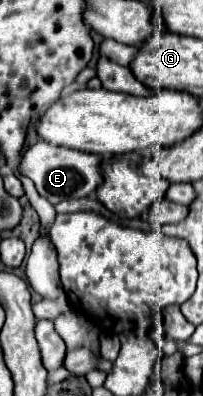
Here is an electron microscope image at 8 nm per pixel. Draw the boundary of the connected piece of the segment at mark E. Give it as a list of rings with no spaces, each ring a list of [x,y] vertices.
[[[35,142],[21,158],[21,172],[29,176],[37,188],[37,192],[47,198],[51,204],[59,204],[69,198],[83,198],[95,194],[99,188],[99,156],[91,156],[89,152],[75,152],[71,148],[59,148],[47,142]]]

